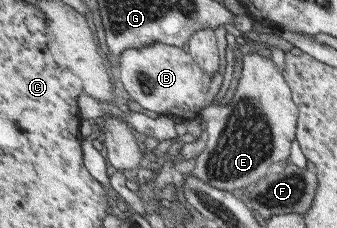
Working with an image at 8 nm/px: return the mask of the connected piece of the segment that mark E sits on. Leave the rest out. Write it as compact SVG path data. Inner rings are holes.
M250 53L242 55L240 79L229 103L217 105L213 101L202 109L200 119L207 135L206 143L195 158L190 175L218 190L232 191L255 184L286 162L294 139L296 107L290 87L286 86L272 61Z

